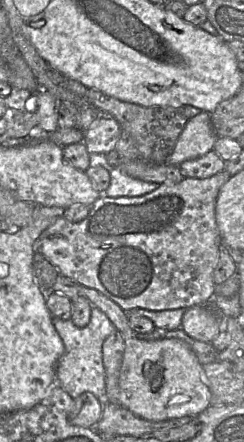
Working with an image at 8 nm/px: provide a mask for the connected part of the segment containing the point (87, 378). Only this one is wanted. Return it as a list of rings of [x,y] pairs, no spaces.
[[[92,306],[90,322],[83,328],[77,327],[71,319],[52,318],[53,325],[62,339],[65,347],[64,354],[56,365],[56,381],[73,399],[85,392],[94,394],[105,406],[109,399],[106,390],[106,376],[103,362],[103,343],[106,338],[117,331],[107,315]]]

